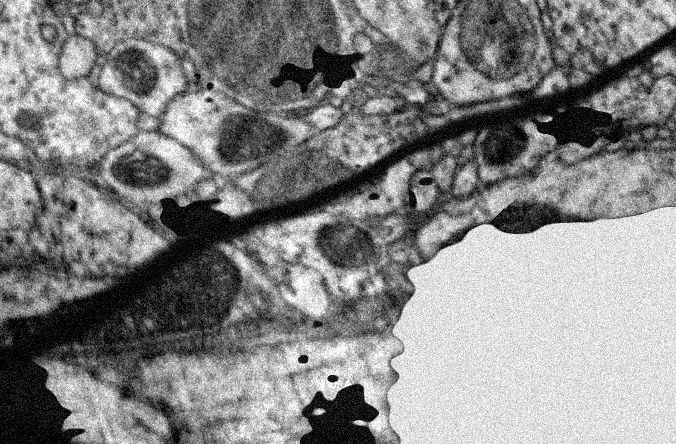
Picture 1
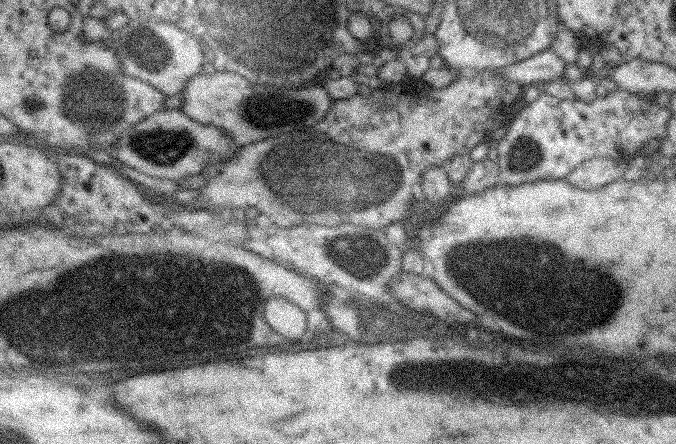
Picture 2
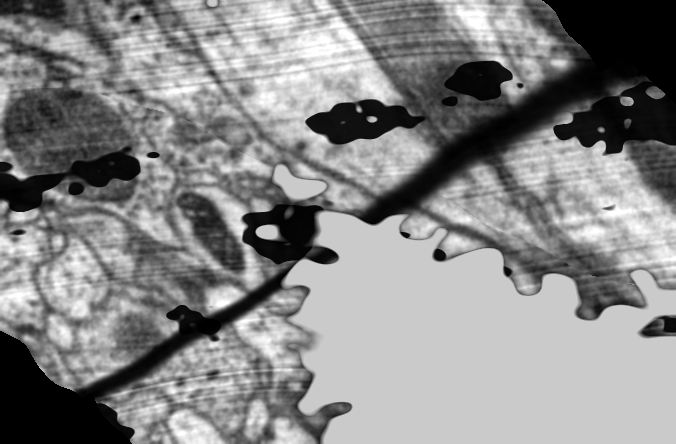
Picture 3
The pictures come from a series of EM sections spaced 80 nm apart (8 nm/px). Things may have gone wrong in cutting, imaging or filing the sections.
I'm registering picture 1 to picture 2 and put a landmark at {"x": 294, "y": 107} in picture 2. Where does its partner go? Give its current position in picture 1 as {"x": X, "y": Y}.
{"x": 291, "y": 131}

